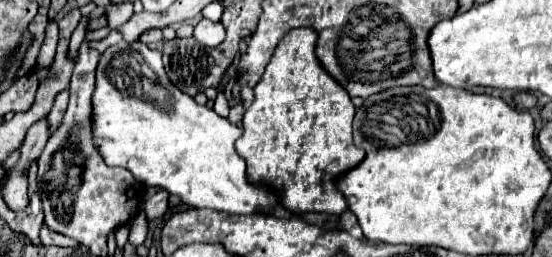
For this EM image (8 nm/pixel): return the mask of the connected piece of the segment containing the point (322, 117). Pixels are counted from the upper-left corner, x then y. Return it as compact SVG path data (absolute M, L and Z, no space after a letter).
M295 28L283 36L283 40L275 48L271 62L265 68L263 78L255 86L255 100L247 108L243 118L243 136L235 146L239 156L247 162L247 178L251 178L251 182L255 182L257 186L279 192L281 206L285 206L293 214L327 212L341 216L347 210L347 202L335 188L335 180L355 168L363 160L365 150L359 150L353 144L351 122L355 106L351 104L347 90L339 86L321 68L321 64L317 64L315 42L317 34L311 28Z

